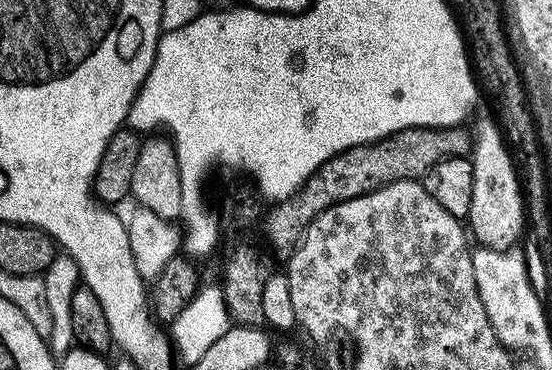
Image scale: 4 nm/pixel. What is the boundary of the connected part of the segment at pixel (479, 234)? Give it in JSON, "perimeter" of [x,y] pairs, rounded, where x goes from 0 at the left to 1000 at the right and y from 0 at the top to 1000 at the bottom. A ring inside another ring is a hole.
{"perimeter":[[[880,322],[868,327],[855,343],[855,416],[850,422],[855,446],[855,565],[848,584],[848,614],[868,659],[875,668],[889,668],[891,676],[920,676],[940,654],[938,643],[947,643],[949,616],[957,592],[949,578],[949,530],[942,503],[942,476],[935,459],[935,443],[926,422],[924,400],[913,384],[909,346],[900,330]]]}

